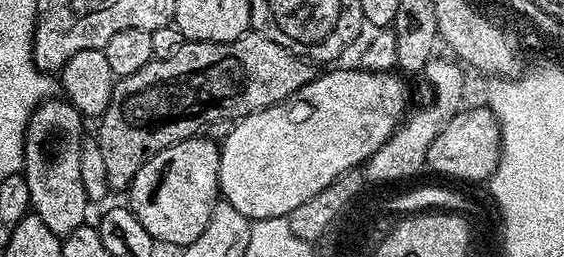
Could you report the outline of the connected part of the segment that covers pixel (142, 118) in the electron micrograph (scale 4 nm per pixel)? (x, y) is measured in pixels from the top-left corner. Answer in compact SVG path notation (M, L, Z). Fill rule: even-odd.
M247 33L236 41L227 43L186 41L183 42L180 53L167 59L151 59L148 65L144 65L144 69L121 76L115 82L111 103L97 124L99 127L96 138L100 153L104 153L108 185L115 192L125 192L136 173L147 161L156 157L156 153L168 149L173 143L195 138L212 121L220 118L237 121L254 111L261 111L264 107L283 103L291 95L295 95L305 83L310 82L315 74L315 68L302 56L284 49L284 45L276 45L276 41L268 41L268 37L257 33Z

